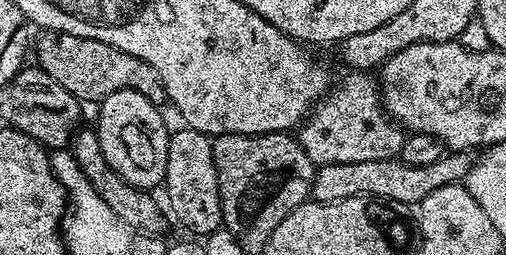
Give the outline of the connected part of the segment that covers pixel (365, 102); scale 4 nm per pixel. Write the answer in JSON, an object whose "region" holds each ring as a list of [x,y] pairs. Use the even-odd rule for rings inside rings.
{"region":[[[355,70],[340,85],[324,93],[299,125],[298,139],[313,164],[378,162],[399,157],[405,129],[384,111],[378,84],[369,73]]]}

